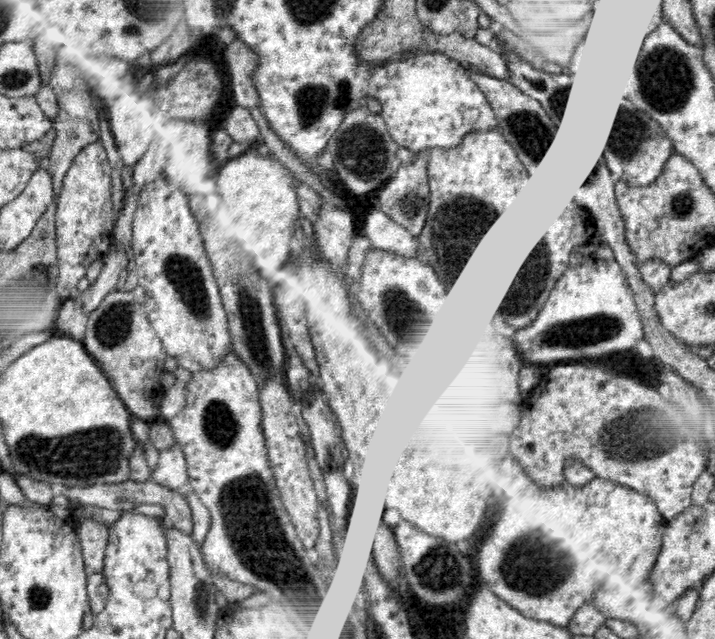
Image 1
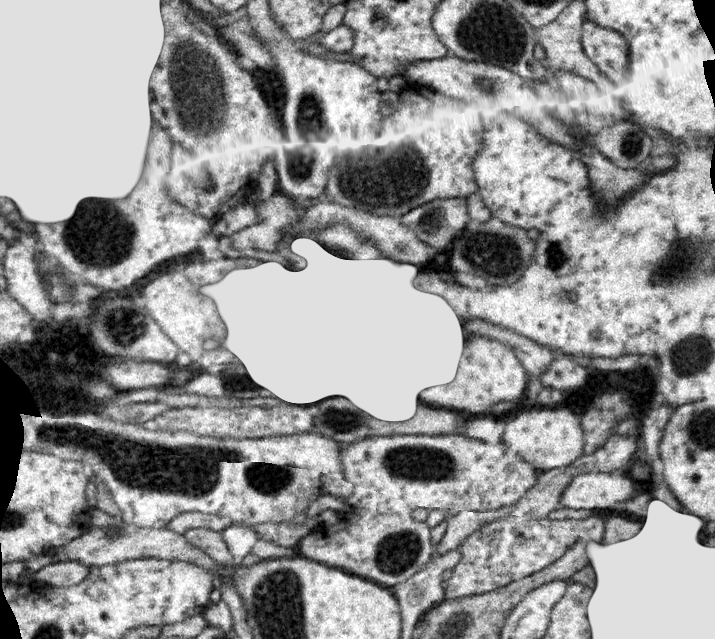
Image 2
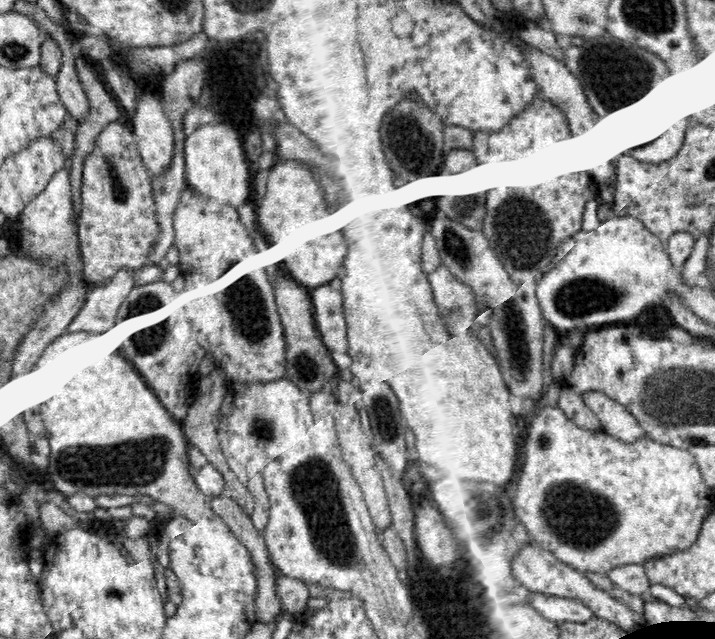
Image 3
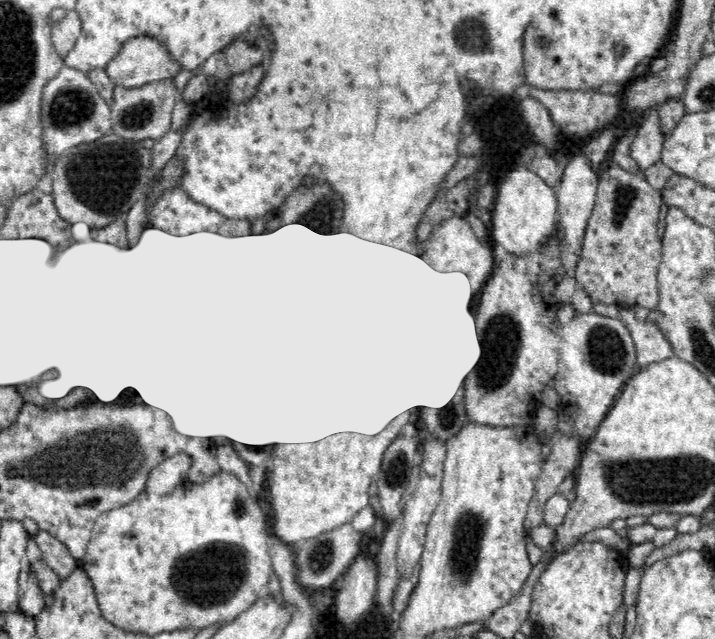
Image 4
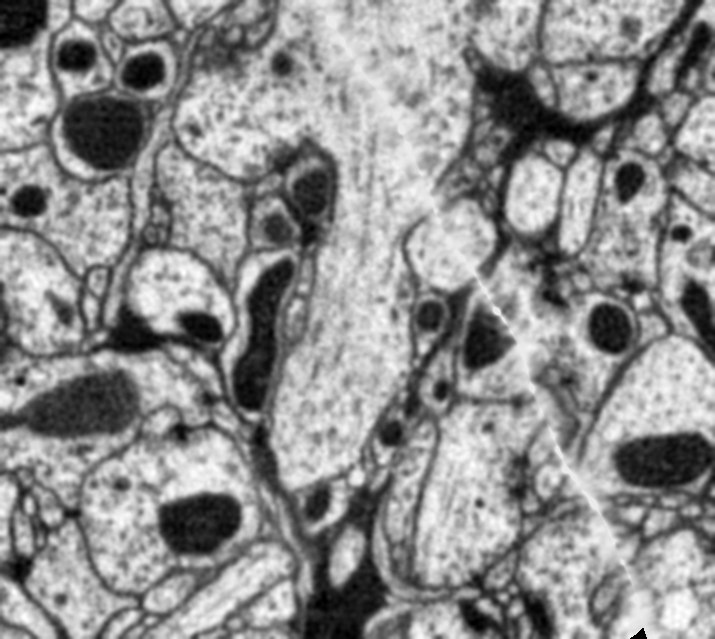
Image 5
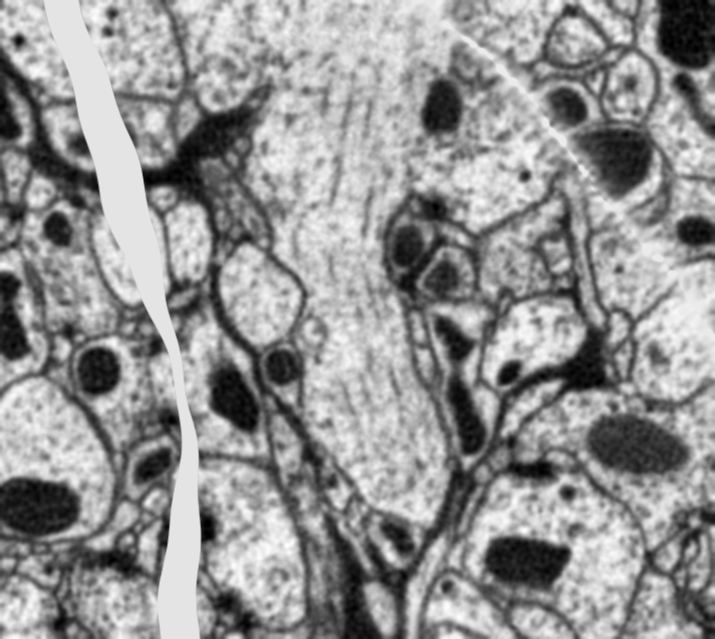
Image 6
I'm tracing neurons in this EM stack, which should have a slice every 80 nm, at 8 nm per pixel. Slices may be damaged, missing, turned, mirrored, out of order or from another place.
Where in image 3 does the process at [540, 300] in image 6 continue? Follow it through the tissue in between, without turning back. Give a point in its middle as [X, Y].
[617, 266]

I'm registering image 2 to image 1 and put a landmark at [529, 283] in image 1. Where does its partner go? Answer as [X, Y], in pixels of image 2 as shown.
[356, 157]

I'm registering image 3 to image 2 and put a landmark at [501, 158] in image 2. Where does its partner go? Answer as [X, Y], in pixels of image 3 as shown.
[491, 91]

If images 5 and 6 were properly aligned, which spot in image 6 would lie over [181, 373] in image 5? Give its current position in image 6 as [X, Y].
[542, 419]

